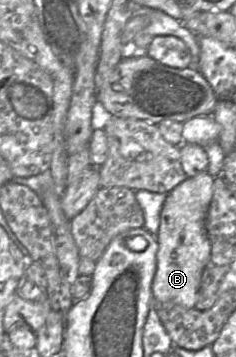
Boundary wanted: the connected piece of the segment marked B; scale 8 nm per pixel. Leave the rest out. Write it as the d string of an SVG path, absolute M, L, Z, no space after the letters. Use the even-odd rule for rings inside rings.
M207 171L187 177L167 194L160 214L156 272L152 282L153 302L178 304L194 308L201 286L203 270L211 255L211 243L205 228L205 218L214 192L214 176Z

